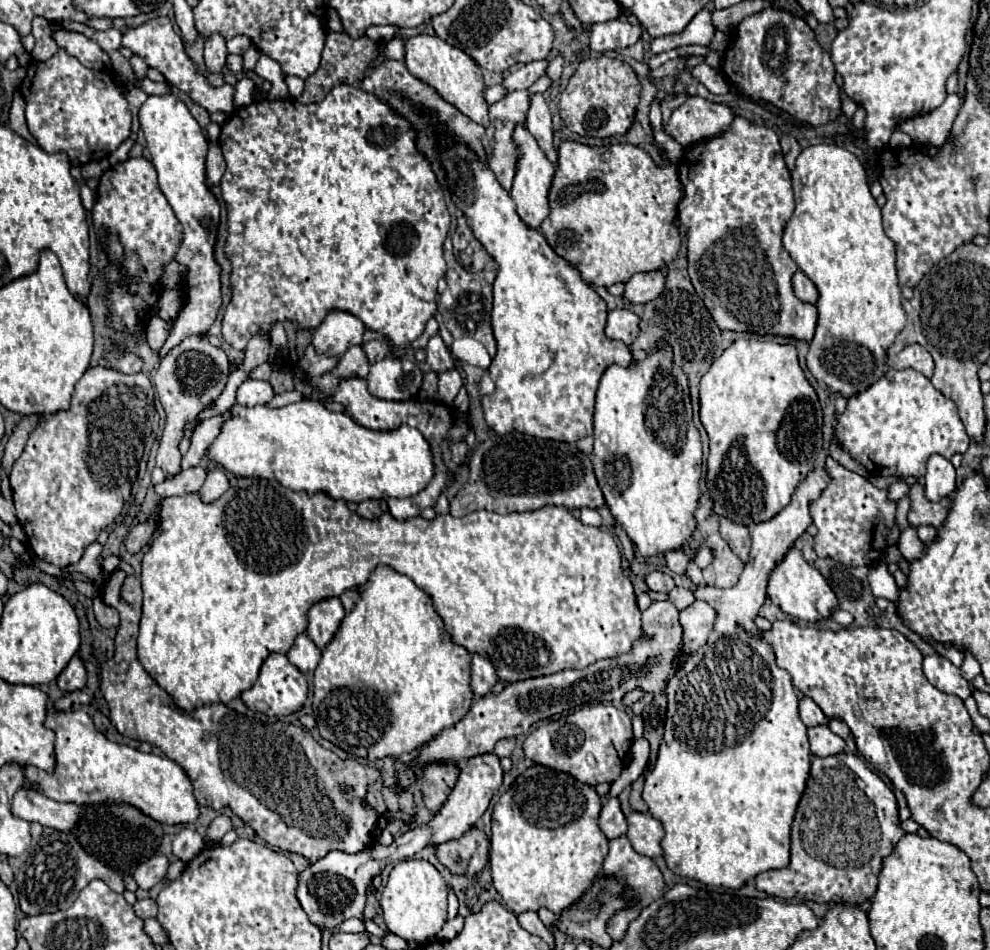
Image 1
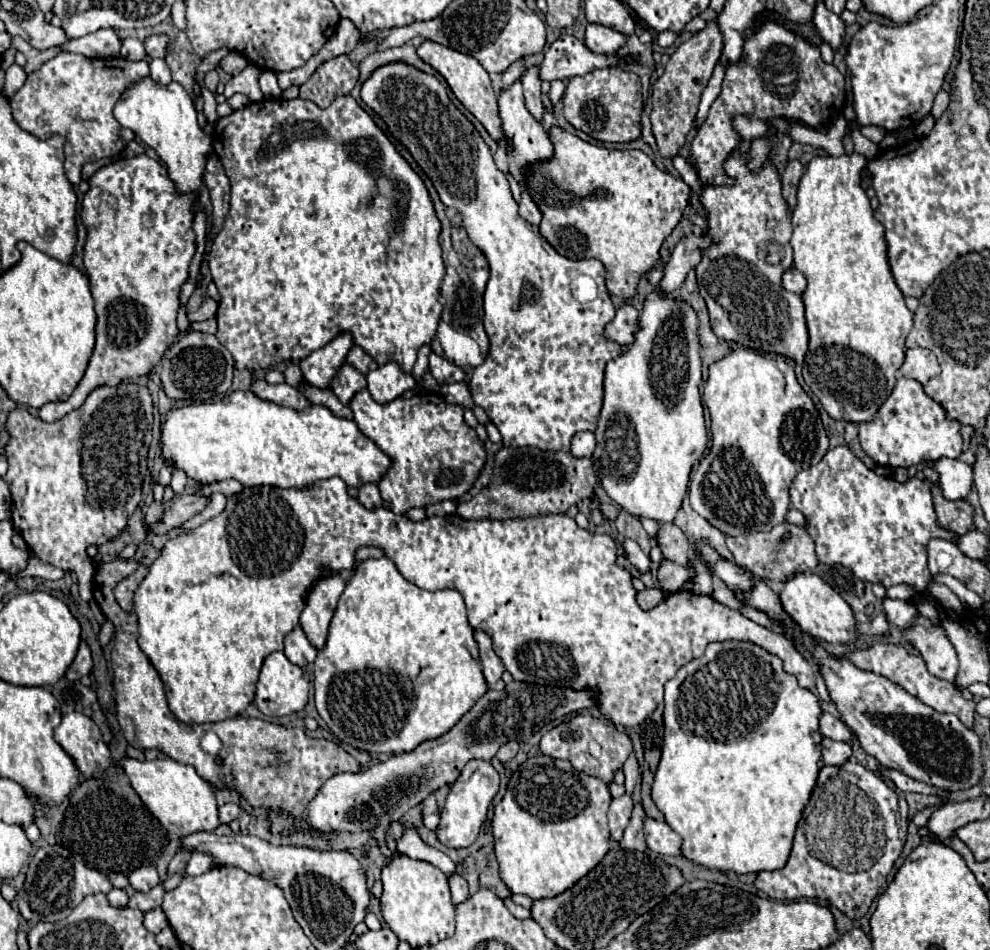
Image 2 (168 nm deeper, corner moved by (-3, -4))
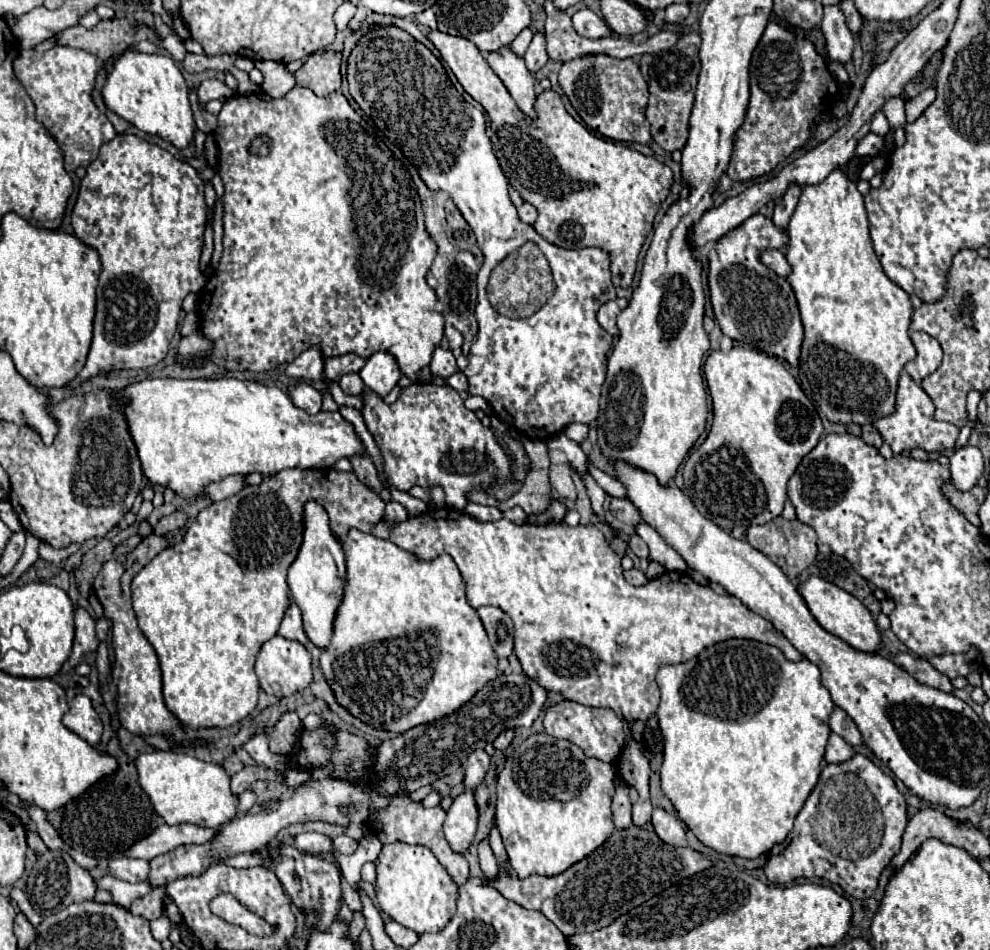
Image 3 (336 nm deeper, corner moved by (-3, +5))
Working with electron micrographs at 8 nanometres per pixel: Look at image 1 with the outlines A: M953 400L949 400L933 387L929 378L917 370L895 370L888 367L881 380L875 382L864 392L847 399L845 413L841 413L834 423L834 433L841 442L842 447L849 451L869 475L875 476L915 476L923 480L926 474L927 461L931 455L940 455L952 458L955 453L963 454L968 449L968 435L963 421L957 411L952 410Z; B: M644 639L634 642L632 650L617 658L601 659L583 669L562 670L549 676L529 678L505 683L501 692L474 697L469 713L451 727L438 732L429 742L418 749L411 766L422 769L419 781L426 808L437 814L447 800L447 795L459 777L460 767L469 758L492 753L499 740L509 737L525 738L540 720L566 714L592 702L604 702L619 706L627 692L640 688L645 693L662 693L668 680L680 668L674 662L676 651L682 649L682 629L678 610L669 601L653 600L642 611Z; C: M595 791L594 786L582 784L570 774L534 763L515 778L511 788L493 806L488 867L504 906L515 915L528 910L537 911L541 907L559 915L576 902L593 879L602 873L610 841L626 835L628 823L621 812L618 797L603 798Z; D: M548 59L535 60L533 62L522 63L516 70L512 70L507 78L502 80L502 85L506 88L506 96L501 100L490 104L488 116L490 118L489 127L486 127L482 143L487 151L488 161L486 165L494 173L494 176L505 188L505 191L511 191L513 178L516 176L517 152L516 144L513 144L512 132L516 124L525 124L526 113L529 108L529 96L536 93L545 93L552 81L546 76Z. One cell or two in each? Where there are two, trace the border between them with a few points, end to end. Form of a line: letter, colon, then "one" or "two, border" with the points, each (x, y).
A: one
B: two, border (459, 767), (452, 764), (431, 763), (425, 764), (421, 768)
C: two, border (605, 798), (597, 823), (609, 841)
D: two, border (545, 75), (541, 75), (524, 90), (520, 89), (506, 93)

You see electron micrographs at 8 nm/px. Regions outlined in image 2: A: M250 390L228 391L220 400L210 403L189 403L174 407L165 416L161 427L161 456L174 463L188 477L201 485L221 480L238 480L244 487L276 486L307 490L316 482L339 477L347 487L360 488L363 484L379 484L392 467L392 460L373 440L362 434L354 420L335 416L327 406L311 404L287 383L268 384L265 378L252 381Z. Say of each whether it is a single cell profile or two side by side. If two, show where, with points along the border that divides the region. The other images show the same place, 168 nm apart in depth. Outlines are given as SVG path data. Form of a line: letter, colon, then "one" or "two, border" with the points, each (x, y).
A: two, border (248, 390), (261, 399), (287, 407), (303, 408), (311, 404)

